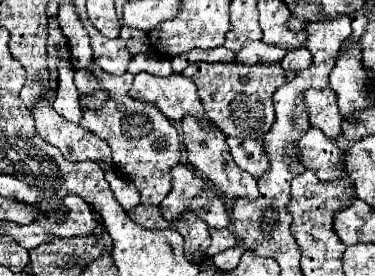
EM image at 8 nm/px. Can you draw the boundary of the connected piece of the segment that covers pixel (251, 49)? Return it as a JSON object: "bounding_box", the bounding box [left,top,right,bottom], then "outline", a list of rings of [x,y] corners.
{"bounding_box":[236,41,287,65],"outline":[[[247,41],[236,55],[236,60],[248,65],[261,65],[261,63],[277,63],[285,55],[287,55],[285,47],[267,45],[263,41]]]}

